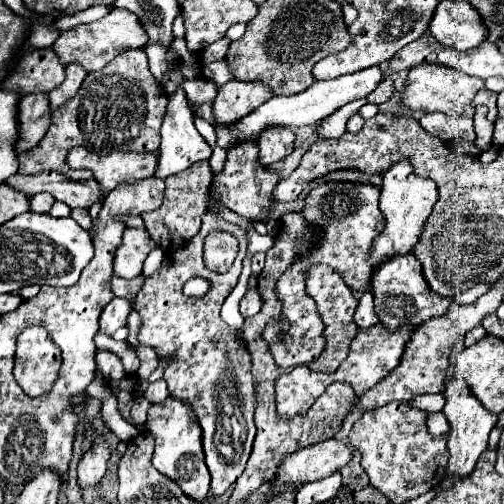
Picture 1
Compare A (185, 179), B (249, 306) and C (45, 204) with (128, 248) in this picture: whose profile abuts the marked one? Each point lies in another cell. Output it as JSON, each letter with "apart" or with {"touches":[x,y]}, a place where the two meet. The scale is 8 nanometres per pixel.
{"A":{"touches":[151,237]},"B":"apart","C":"apart"}

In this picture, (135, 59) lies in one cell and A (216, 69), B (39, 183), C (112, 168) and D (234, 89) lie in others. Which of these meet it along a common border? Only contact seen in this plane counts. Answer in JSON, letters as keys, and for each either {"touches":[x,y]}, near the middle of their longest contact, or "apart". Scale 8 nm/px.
{"A":"apart","B":{"touches":[43,171]},"C":{"touches":[101,154]},"D":"apart"}

